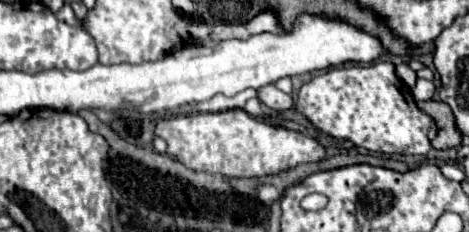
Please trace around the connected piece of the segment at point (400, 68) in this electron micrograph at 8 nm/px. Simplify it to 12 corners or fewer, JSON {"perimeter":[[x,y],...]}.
{"perimeter":[[406,63],[397,66],[396,74],[409,88],[417,75]]}

